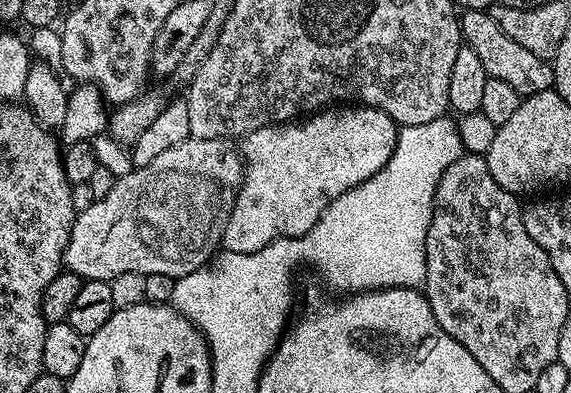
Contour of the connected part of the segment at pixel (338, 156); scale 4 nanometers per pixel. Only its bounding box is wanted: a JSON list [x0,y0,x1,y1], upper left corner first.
[221,103,398,255]

